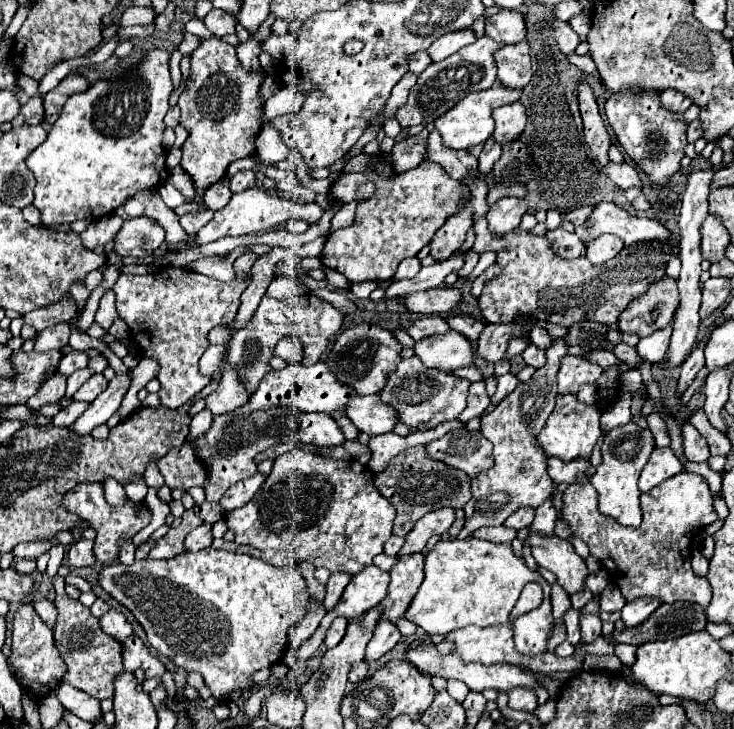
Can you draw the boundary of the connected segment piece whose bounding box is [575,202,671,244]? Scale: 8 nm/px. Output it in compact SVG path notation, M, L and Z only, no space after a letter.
M599 202L587 216L587 220L575 228L575 234L581 238L581 242L591 242L601 234L615 234L625 244L671 238L669 230L665 230L657 220L645 216L631 216L613 202Z

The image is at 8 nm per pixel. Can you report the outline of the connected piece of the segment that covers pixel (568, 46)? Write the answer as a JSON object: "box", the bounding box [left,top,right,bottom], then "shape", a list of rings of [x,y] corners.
{"box":[553,20,579,54],"shape":[[[553,20],[553,30],[555,30],[555,38],[557,38],[557,44],[561,48],[563,54],[573,54],[575,48],[579,46],[579,36],[575,34],[575,30],[567,24],[567,22],[559,22],[559,20]]]}

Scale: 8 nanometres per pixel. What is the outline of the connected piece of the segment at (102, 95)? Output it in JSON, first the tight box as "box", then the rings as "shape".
{"box":[27,50,171,226],"shape":[[[151,50],[131,76],[99,80],[87,92],[73,94],[65,102],[47,140],[27,158],[37,180],[33,204],[39,208],[45,226],[101,218],[117,210],[135,192],[156,188],[167,180],[161,138],[171,90],[169,54]]]}

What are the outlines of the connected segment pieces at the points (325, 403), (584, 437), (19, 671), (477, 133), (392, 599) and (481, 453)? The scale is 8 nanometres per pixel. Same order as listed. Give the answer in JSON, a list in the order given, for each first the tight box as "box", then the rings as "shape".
[{"box":[233,362,357,416],"shape":[[[317,362],[315,366],[289,364],[285,370],[271,370],[267,374],[267,378],[263,378],[263,382],[259,384],[259,390],[249,398],[249,402],[239,406],[233,414],[247,416],[247,414],[253,414],[257,410],[269,410],[275,406],[287,406],[287,408],[301,410],[301,412],[325,412],[325,414],[341,412],[341,414],[347,414],[347,404],[353,398],[357,398],[355,390],[351,386],[341,384],[325,362]]]},{"box":[539,394,601,462],"shape":[[[573,394],[557,396],[555,410],[551,412],[551,418],[547,420],[547,426],[543,428],[543,434],[539,434],[539,442],[541,442],[541,446],[547,448],[549,456],[557,456],[563,462],[571,462],[571,460],[579,460],[579,458],[589,458],[593,446],[597,444],[597,440],[601,436],[599,416],[601,416],[601,412],[599,412],[597,406],[583,404]]]},{"box":[9,604,65,702],"shape":[[[25,604],[17,610],[15,622],[13,622],[13,654],[9,658],[9,668],[21,682],[21,688],[35,694],[33,698],[39,702],[43,694],[47,694],[51,688],[55,688],[63,674],[65,674],[65,662],[59,656],[59,650],[53,644],[53,632],[41,622],[39,614],[33,610],[31,604]]]},{"box":[433,82,521,150],"shape":[[[495,82],[495,86],[491,90],[483,90],[479,94],[469,94],[467,98],[459,100],[451,110],[447,110],[443,116],[435,118],[435,122],[433,122],[435,128],[441,134],[443,146],[453,148],[453,150],[469,150],[477,144],[483,144],[493,134],[493,116],[491,116],[491,112],[497,106],[519,100],[519,96],[521,96],[521,92],[503,90],[503,86],[499,86],[499,82]]]},{"box":[379,554,423,622],"shape":[[[405,554],[399,558],[397,566],[391,570],[391,586],[389,586],[389,594],[387,598],[379,604],[383,606],[381,610],[381,620],[389,620],[389,622],[397,622],[405,612],[407,612],[407,606],[411,604],[411,598],[417,594],[421,582],[423,582],[423,554]]]},{"box":[425,428,493,478],"shape":[[[465,428],[451,430],[443,438],[425,444],[425,450],[433,460],[463,470],[469,478],[493,466],[491,448],[491,442],[487,442],[481,432],[469,434]]]}]

